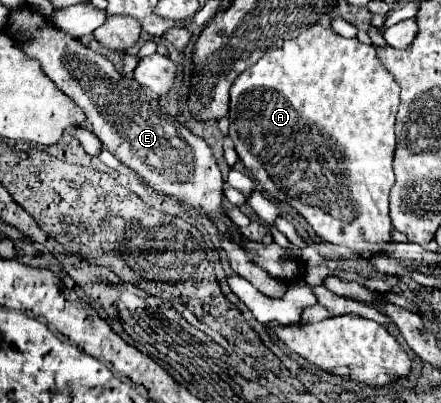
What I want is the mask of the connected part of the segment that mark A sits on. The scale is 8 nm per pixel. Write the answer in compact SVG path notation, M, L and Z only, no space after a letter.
M320 24L310 26L304 30L300 36L286 40L282 48L266 52L254 66L250 66L242 76L238 76L238 82L234 82L234 88L230 90L230 138L234 142L234 148L248 168L248 172L254 176L258 186L266 190L272 198L280 202L288 202L294 206L314 228L314 232L330 244L346 246L354 254L360 254L364 258L384 254L390 250L394 244L392 240L392 224L388 216L388 192L394 184L394 170L392 170L392 160L394 160L394 148L396 148L396 136L394 136L394 120L398 112L398 96L400 96L400 86L396 84L394 76L384 68L384 64L378 60L376 48L362 44L360 40L348 40L336 34L334 30L326 30Z

